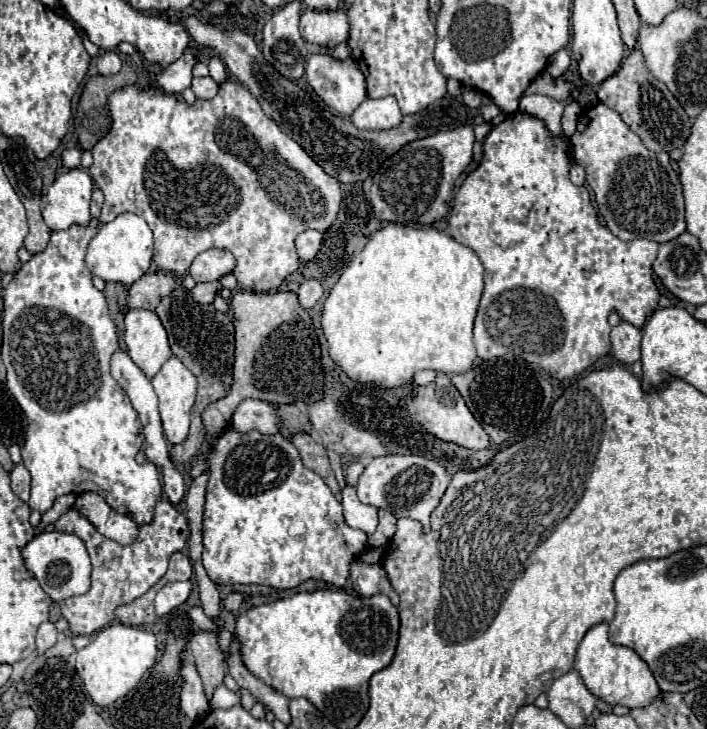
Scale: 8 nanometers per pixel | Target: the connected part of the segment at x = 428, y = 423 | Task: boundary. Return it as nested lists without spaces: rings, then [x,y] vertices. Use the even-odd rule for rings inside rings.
[[[438,374],[434,384],[426,386],[426,388],[418,388],[408,410],[414,420],[418,420],[422,426],[426,426],[426,430],[430,434],[434,434],[436,438],[440,438],[444,442],[454,442],[454,444],[470,448],[470,450],[482,450],[482,448],[488,448],[488,444],[490,444],[488,434],[476,422],[476,418],[472,416],[472,412],[468,410],[468,406],[464,402],[464,398],[460,396],[460,392],[454,388],[454,384],[450,382],[450,378],[446,374]]]

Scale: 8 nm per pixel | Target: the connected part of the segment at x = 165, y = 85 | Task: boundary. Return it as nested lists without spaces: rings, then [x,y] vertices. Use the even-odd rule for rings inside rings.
[[[188,48],[180,60],[176,60],[174,64],[168,64],[160,74],[156,74],[154,86],[168,94],[184,92],[186,88],[190,88],[194,62],[196,62],[194,48]]]

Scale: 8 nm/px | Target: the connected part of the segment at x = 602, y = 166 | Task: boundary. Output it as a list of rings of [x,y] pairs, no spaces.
[[[602,102],[584,110],[578,118],[578,128],[570,140],[576,150],[574,162],[586,170],[586,182],[594,190],[598,210],[614,236],[618,236],[620,240],[648,238],[656,242],[668,242],[680,236],[682,232],[686,232],[682,184],[678,180],[678,174],[670,166],[670,156],[666,152],[660,152],[660,154],[650,152],[642,144],[642,140],[624,124],[618,112],[604,106]]]

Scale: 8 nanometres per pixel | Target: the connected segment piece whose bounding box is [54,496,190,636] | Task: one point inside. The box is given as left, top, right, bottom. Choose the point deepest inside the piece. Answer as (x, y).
(121, 574)

